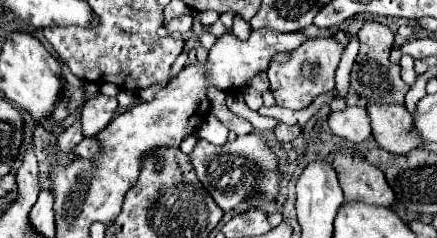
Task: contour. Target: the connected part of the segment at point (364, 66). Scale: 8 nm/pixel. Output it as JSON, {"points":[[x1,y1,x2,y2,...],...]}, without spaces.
{"points":[[376,21,366,23,358,31,358,39,360,39,360,53,350,71,350,91,354,91,368,105,388,105,388,103,404,105,404,95,410,87,402,81,400,69,394,69,396,65,388,59,390,49,394,45,394,33,390,31,390,27]]}

